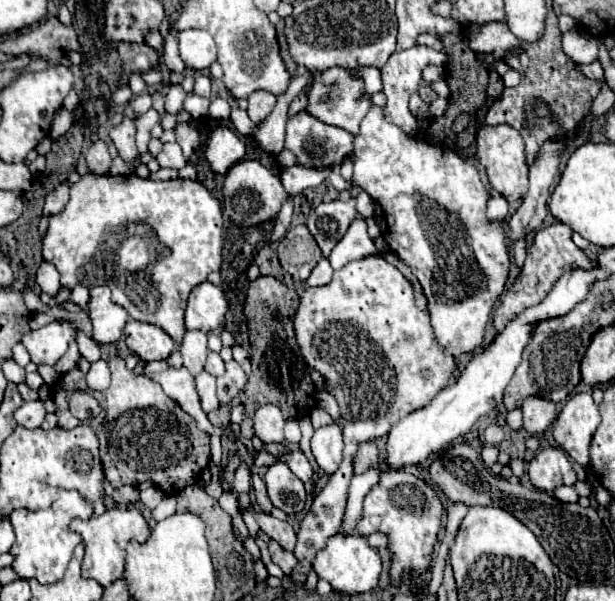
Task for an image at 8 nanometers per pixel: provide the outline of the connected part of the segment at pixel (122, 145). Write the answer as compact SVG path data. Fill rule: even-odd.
M124 117L120 125L110 129L110 139L114 141L114 145L124 161L138 159L138 151L136 151L136 143L134 143L134 137L136 137L134 121L136 121L136 117Z

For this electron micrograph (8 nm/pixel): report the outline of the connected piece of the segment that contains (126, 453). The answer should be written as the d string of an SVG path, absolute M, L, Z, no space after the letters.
M114 357L112 385L106 391L102 391L102 409L104 409L104 419L100 419L100 429L96 431L96 435L100 439L100 459L104 465L104 473L114 489L120 489L122 485L138 485L148 479L166 495L178 495L184 487L198 481L198 473L202 473L210 457L208 435L200 431L194 419L188 413L184 413L180 405L174 403L162 391L160 383L152 381L146 375L138 375L126 369L124 359Z

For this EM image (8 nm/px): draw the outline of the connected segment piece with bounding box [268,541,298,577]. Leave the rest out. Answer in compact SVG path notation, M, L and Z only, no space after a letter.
M270 541L268 549L270 549L270 555L272 555L272 561L284 571L284 575L290 577L290 573L298 567L298 559L292 553L284 551L276 541Z

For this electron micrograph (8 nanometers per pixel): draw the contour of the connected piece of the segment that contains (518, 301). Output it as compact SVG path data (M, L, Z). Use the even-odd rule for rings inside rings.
M556 223L550 227L544 227L536 233L534 243L528 247L528 255L526 255L526 263L522 267L520 277L514 281L514 285L510 289L506 289L506 293L502 295L502 305L496 309L494 313L494 327L498 331L504 329L504 325L514 319L520 311L524 311L530 305L536 305L538 301L542 301L546 297L546 293L554 287L554 283L558 281L558 277L564 271L570 271L574 267L582 267L582 269L590 269L594 265L594 261L590 257L584 255L584 251L580 251L574 241L572 241L572 229L564 223Z

